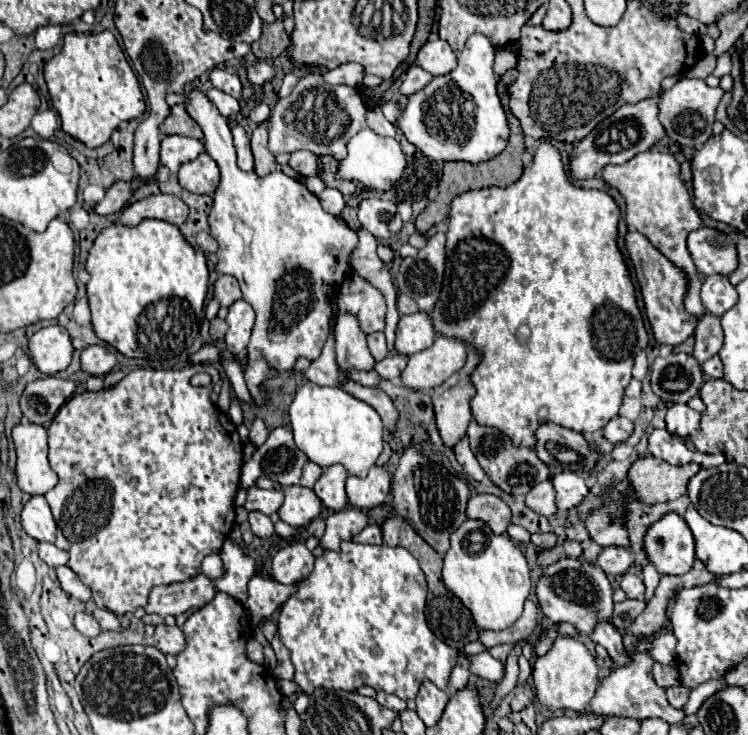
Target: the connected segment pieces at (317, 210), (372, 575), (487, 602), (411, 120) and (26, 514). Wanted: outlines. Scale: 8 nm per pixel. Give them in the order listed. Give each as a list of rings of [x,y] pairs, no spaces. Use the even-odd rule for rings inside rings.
[[[190,91],[190,93],[186,95],[184,105],[186,105],[188,115],[190,115],[190,117],[200,125],[200,129],[204,131],[204,149],[206,149],[206,153],[208,153],[208,155],[218,163],[218,167],[220,167],[220,185],[218,185],[218,189],[216,189],[216,193],[214,193],[214,203],[212,203],[212,209],[210,209],[210,215],[208,215],[210,235],[218,241],[218,253],[216,253],[216,255],[218,255],[218,263],[216,263],[216,271],[236,277],[238,283],[240,283],[244,301],[248,301],[248,303],[252,305],[252,309],[256,311],[256,323],[254,323],[252,337],[250,337],[250,343],[248,343],[248,367],[246,367],[246,371],[244,371],[244,377],[246,377],[246,383],[248,383],[248,389],[250,389],[254,401],[256,401],[256,403],[264,403],[264,395],[262,395],[262,389],[260,389],[260,385],[262,385],[264,379],[272,377],[274,373],[292,371],[292,369],[294,369],[294,363],[296,363],[296,357],[302,357],[302,355],[304,355],[304,357],[308,357],[308,359],[312,359],[312,361],[320,357],[322,345],[326,343],[328,329],[330,329],[330,321],[328,321],[328,319],[330,319],[330,313],[332,313],[332,303],[330,303],[330,299],[332,299],[336,287],[340,287],[340,285],[344,283],[344,279],[346,279],[346,275],[348,275],[348,271],[350,271],[348,255],[356,249],[356,243],[358,243],[356,231],[350,229],[340,217],[326,213],[326,211],[322,209],[322,205],[320,205],[320,199],[318,199],[314,193],[310,193],[304,183],[286,177],[282,171],[274,171],[274,173],[270,173],[270,175],[266,175],[266,177],[258,177],[254,171],[250,171],[250,173],[242,171],[242,169],[236,165],[236,151],[234,151],[234,145],[232,145],[232,131],[230,131],[226,119],[220,115],[220,111],[210,103],[210,99],[208,99],[202,91]]]
[[[344,541],[342,543],[342,549],[340,553],[334,553],[334,551],[324,551],[324,555],[320,555],[316,559],[316,565],[314,565],[314,571],[310,573],[310,577],[302,579],[298,583],[298,591],[282,605],[280,609],[280,617],[278,617],[278,637],[280,641],[292,651],[292,663],[296,667],[296,677],[294,681],[300,685],[300,689],[310,695],[314,689],[318,687],[324,687],[324,689],[344,689],[344,691],[356,691],[358,687],[362,685],[370,685],[374,687],[376,691],[384,691],[384,693],[392,693],[392,695],[398,695],[400,699],[414,699],[416,693],[418,693],[418,687],[424,679],[430,679],[436,687],[440,689],[446,689],[446,683],[448,683],[448,677],[450,677],[450,671],[452,667],[456,665],[456,649],[448,647],[444,641],[440,641],[432,631],[430,627],[426,625],[426,615],[424,615],[424,609],[426,609],[426,577],[418,565],[418,561],[414,559],[412,553],[408,553],[404,547],[390,547],[390,545],[360,545],[360,543],[352,543],[352,541]]]
[[[466,519],[452,533],[450,549],[444,555],[442,581],[470,609],[476,627],[488,631],[512,625],[520,617],[532,587],[528,563],[520,549],[506,535],[494,535],[486,523],[474,519]]]
[[[480,33],[472,35],[466,41],[466,47],[462,53],[458,53],[458,67],[450,71],[448,75],[434,77],[422,91],[414,93],[408,97],[406,107],[402,109],[396,129],[402,133],[410,143],[414,143],[430,161],[468,161],[468,163],[478,163],[478,161],[490,161],[498,153],[502,153],[508,145],[508,123],[506,123],[506,113],[502,109],[502,103],[498,99],[496,91],[496,77],[492,73],[492,63],[494,63],[494,45]]]
[[[34,495],[26,501],[26,505],[22,509],[22,527],[36,541],[54,543],[56,523],[50,513],[48,501],[42,495]]]

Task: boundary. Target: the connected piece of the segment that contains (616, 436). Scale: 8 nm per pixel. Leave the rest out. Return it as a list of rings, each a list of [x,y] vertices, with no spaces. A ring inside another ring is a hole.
[[[616,417],[616,419],[608,421],[608,425],[606,425],[602,431],[604,431],[604,439],[606,439],[608,443],[616,445],[616,443],[626,441],[626,439],[632,435],[632,431],[634,431],[634,423],[632,423],[630,419]]]

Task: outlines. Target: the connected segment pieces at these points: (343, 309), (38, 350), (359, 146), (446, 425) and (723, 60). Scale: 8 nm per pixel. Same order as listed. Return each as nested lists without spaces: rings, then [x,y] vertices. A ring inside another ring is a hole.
[[[352,275],[338,291],[336,315],[340,313],[356,315],[360,329],[366,335],[370,335],[374,331],[384,329],[386,301],[376,287],[372,287],[368,281],[360,279],[358,275]]]
[[[50,325],[50,327],[38,329],[30,337],[28,349],[30,349],[32,363],[44,375],[56,375],[58,371],[64,371],[70,365],[70,359],[74,353],[70,335],[60,325]]]
[[[364,129],[364,131],[358,131],[356,135],[352,135],[352,139],[348,139],[346,147],[348,147],[348,155],[346,155],[346,159],[342,159],[338,163],[338,173],[336,173],[340,179],[362,183],[368,189],[388,191],[402,177],[402,171],[406,167],[406,157],[400,149],[398,139],[376,135],[372,129]]]
[[[470,347],[466,365],[456,375],[448,377],[440,387],[432,389],[434,419],[444,445],[450,449],[454,449],[454,445],[466,437],[466,427],[472,421],[470,399],[474,389],[470,383],[470,373],[478,363],[480,355]]]
[[[724,53],[724,55],[720,55],[720,57],[718,57],[718,63],[716,63],[716,69],[712,71],[712,75],[714,75],[714,77],[718,77],[718,79],[722,79],[724,75],[728,75],[728,73],[730,73],[730,69],[732,69],[730,55],[728,55],[728,53]]]

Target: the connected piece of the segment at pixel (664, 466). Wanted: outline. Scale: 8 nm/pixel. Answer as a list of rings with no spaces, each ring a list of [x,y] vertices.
[[[646,455],[630,467],[626,481],[642,503],[654,505],[684,495],[688,481],[698,473],[698,469],[700,465],[696,463],[672,467],[662,459]]]

